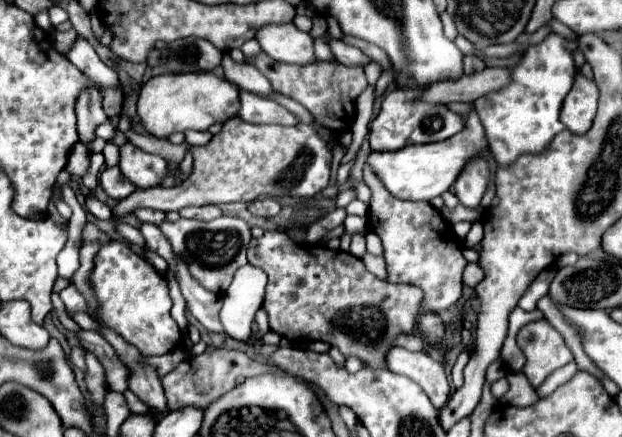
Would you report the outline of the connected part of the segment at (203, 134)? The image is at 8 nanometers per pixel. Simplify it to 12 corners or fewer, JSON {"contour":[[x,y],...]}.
{"contour":[[187,131],[189,145],[209,143],[209,131]]}

